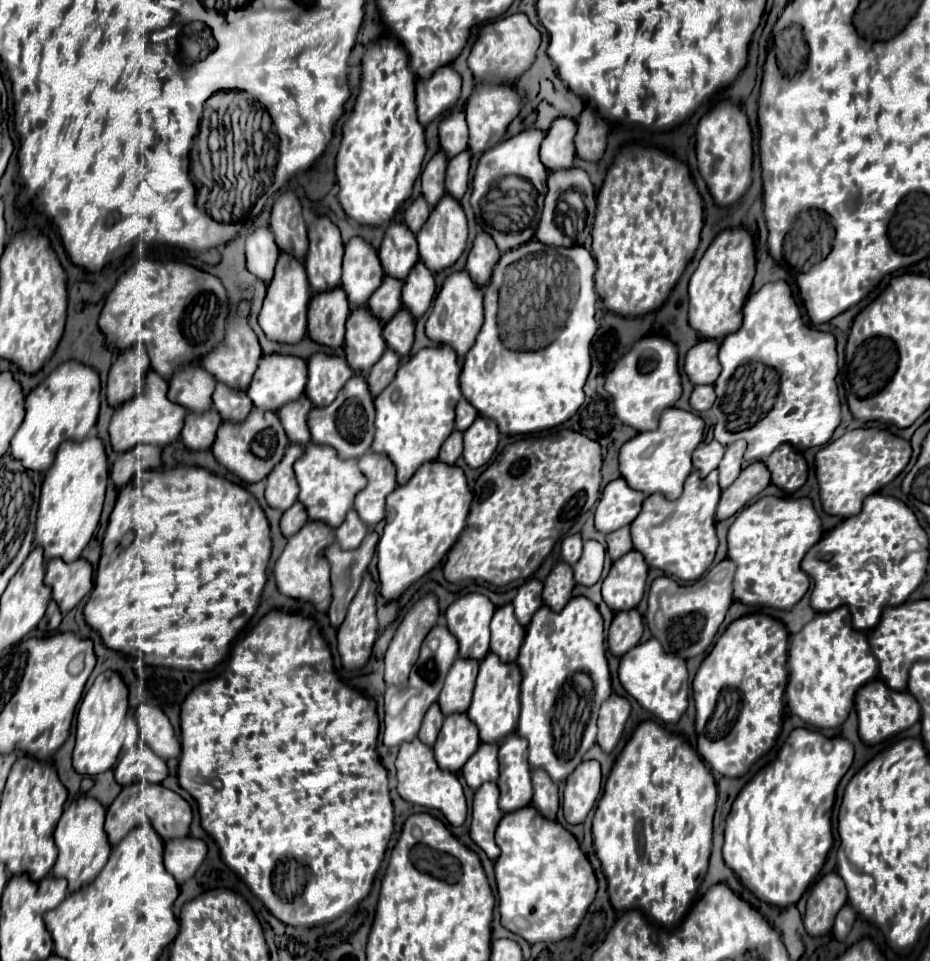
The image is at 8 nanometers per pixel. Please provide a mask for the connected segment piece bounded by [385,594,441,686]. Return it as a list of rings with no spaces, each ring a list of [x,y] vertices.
[[[435,594],[421,596],[405,612],[405,616],[403,616],[403,620],[401,620],[389,648],[387,648],[387,654],[385,654],[385,682],[387,682],[387,686],[405,686],[407,684],[407,676],[409,676],[409,670],[411,670],[411,666],[415,664],[415,660],[419,656],[421,642],[427,636],[427,632],[439,624],[439,618],[441,616],[439,616],[439,604],[437,604]]]

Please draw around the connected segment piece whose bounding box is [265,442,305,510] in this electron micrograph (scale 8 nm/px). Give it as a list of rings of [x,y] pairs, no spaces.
[[[289,442],[289,448],[285,450],[285,456],[281,458],[281,464],[269,472],[265,480],[265,500],[269,506],[287,510],[297,500],[297,480],[293,474],[293,464],[305,454],[305,448],[297,442]]]

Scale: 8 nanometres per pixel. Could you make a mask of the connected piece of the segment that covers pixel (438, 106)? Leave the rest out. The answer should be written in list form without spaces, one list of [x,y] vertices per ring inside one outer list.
[[[449,64],[441,66],[427,80],[417,80],[415,84],[415,104],[417,116],[423,126],[447,112],[461,94],[461,74]]]

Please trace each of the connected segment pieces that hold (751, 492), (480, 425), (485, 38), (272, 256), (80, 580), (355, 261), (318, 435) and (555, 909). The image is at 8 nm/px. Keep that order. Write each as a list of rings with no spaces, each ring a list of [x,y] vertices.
[[[753,462],[741,468],[741,476],[721,492],[719,504],[717,504],[717,520],[735,516],[741,508],[745,508],[767,484],[769,484],[769,468],[765,468],[765,462]]]
[[[477,416],[477,420],[463,432],[465,448],[463,458],[471,468],[479,468],[491,460],[495,454],[499,432],[493,420],[485,420],[485,416]]]
[[[525,12],[501,16],[481,28],[467,62],[469,62],[469,68],[477,82],[483,82],[483,80],[515,82],[531,66],[535,52],[539,48],[539,42],[541,42],[541,32],[531,24],[531,20]]]
[[[267,226],[255,228],[253,234],[247,236],[247,266],[265,284],[269,284],[273,276],[277,256],[279,256],[279,246],[275,242],[273,232]]]
[[[85,558],[73,560],[73,564],[65,564],[63,560],[49,560],[45,584],[53,590],[53,600],[59,604],[61,612],[69,612],[87,592],[91,592],[93,566]]]
[[[361,236],[351,238],[345,244],[343,278],[341,278],[351,310],[367,306],[371,294],[381,286],[383,276],[385,272],[381,268],[377,250]]]
[[[353,374],[337,398],[327,406],[313,406],[307,416],[307,428],[311,432],[311,442],[319,446],[333,446],[341,458],[359,458],[373,444],[373,416],[375,398],[369,392],[369,384],[363,374]]]
[[[535,806],[507,812],[497,824],[495,840],[501,848],[495,860],[501,924],[527,942],[555,942],[571,936],[581,924],[597,892],[593,868],[577,838],[557,820],[549,820]]]

